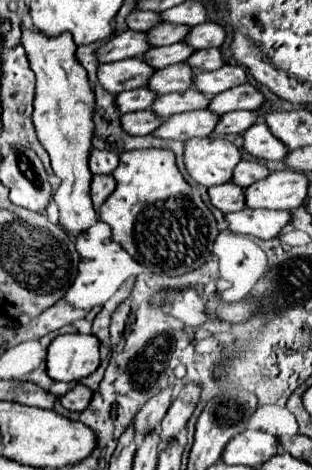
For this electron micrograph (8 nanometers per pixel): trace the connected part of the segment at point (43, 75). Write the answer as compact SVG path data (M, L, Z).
M22 26L20 40L26 50L30 68L36 74L36 100L34 100L32 120L34 120L34 126L38 132L38 140L50 154L54 174L62 180L58 190L54 192L54 202L58 204L58 210L60 210L60 224L70 236L80 236L98 220L96 212L92 208L92 200L88 196L88 188L90 188L90 180L92 180L92 174L88 170L88 156L92 150L92 104L94 104L92 88L88 88L86 72L74 56L76 44L74 44L70 32L62 32L58 36L46 36L44 32L32 32L30 28Z

